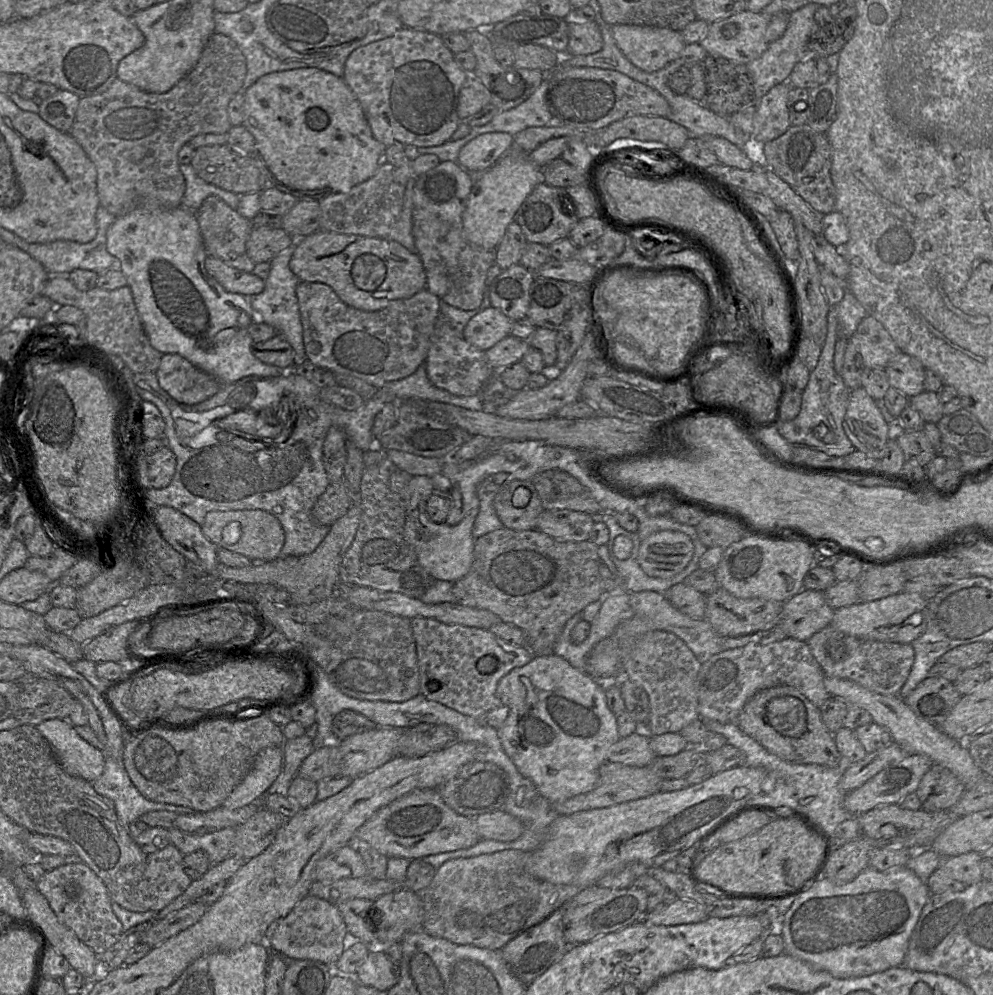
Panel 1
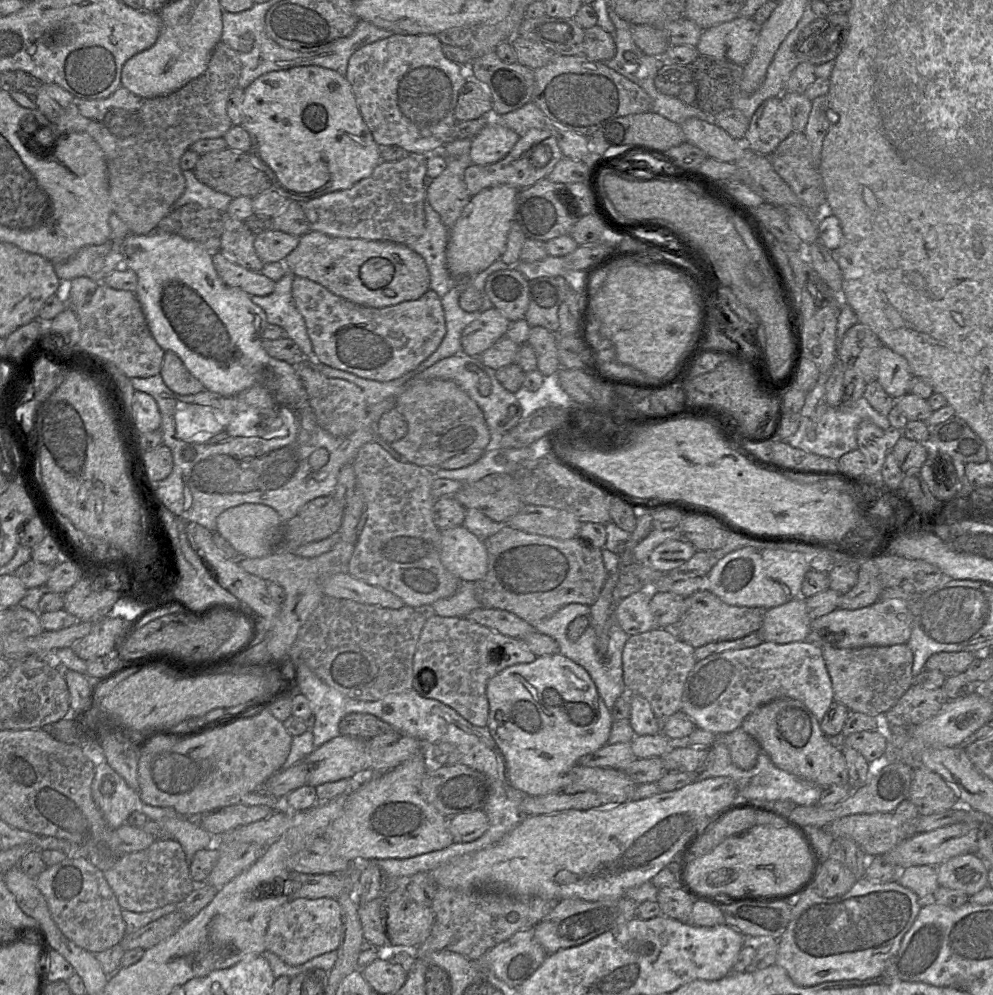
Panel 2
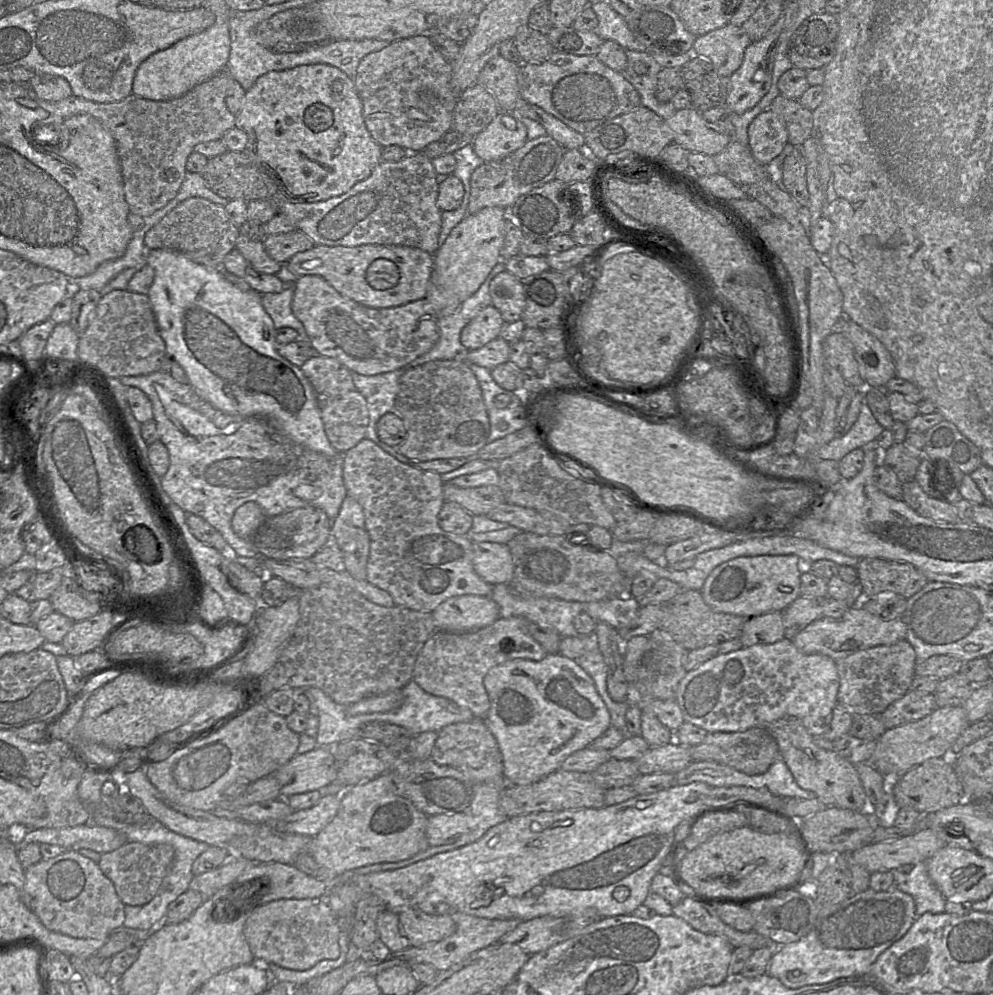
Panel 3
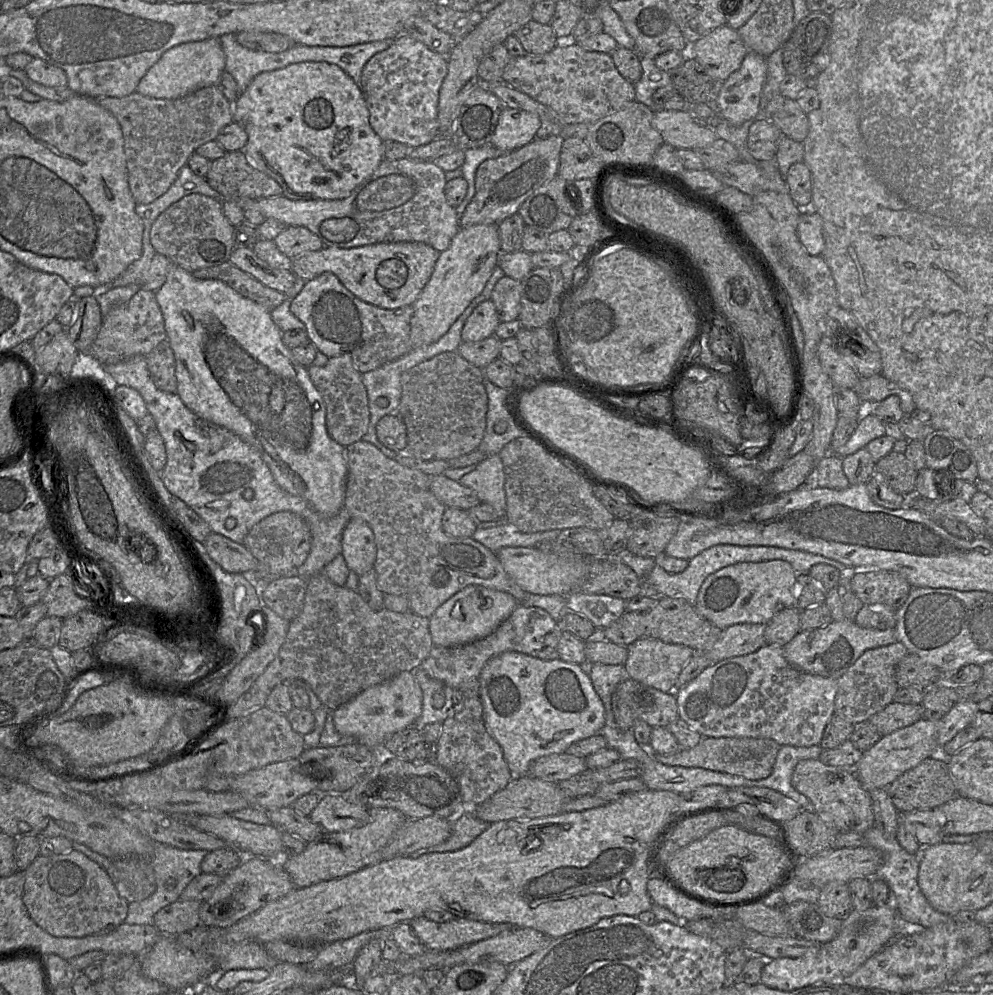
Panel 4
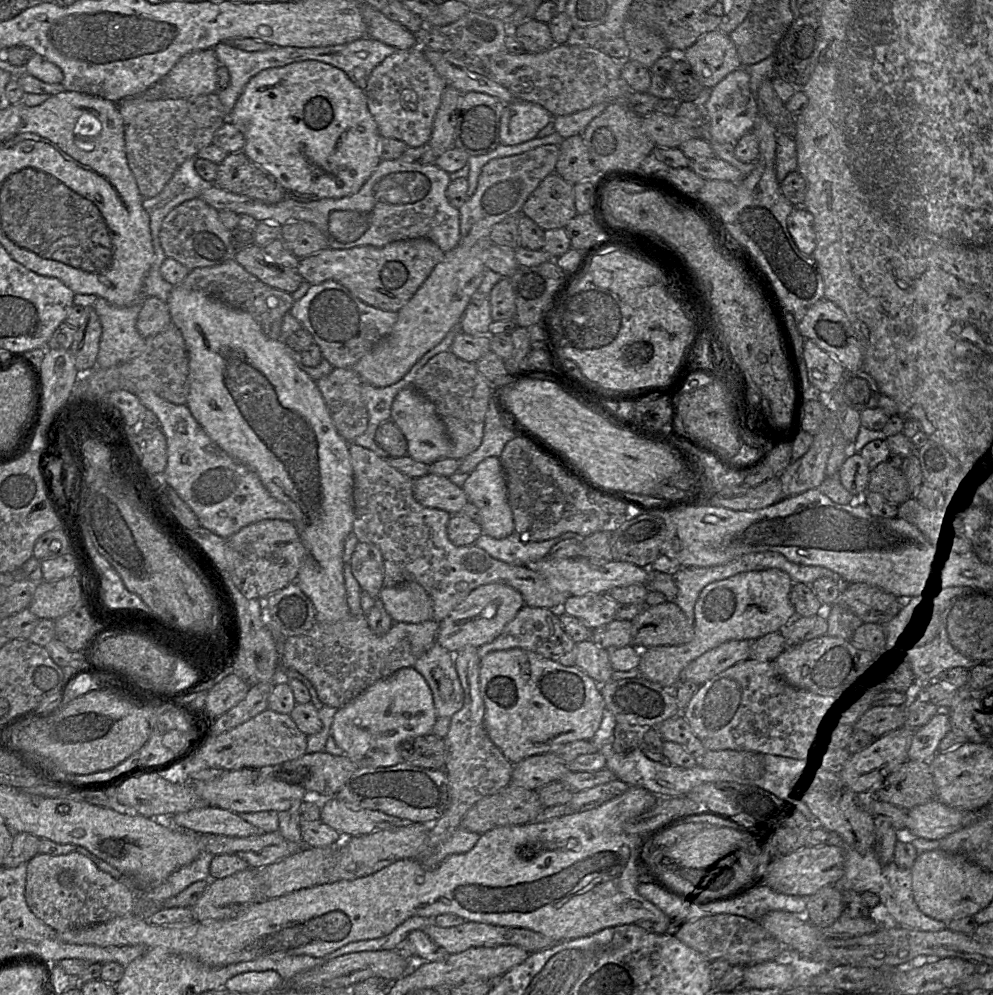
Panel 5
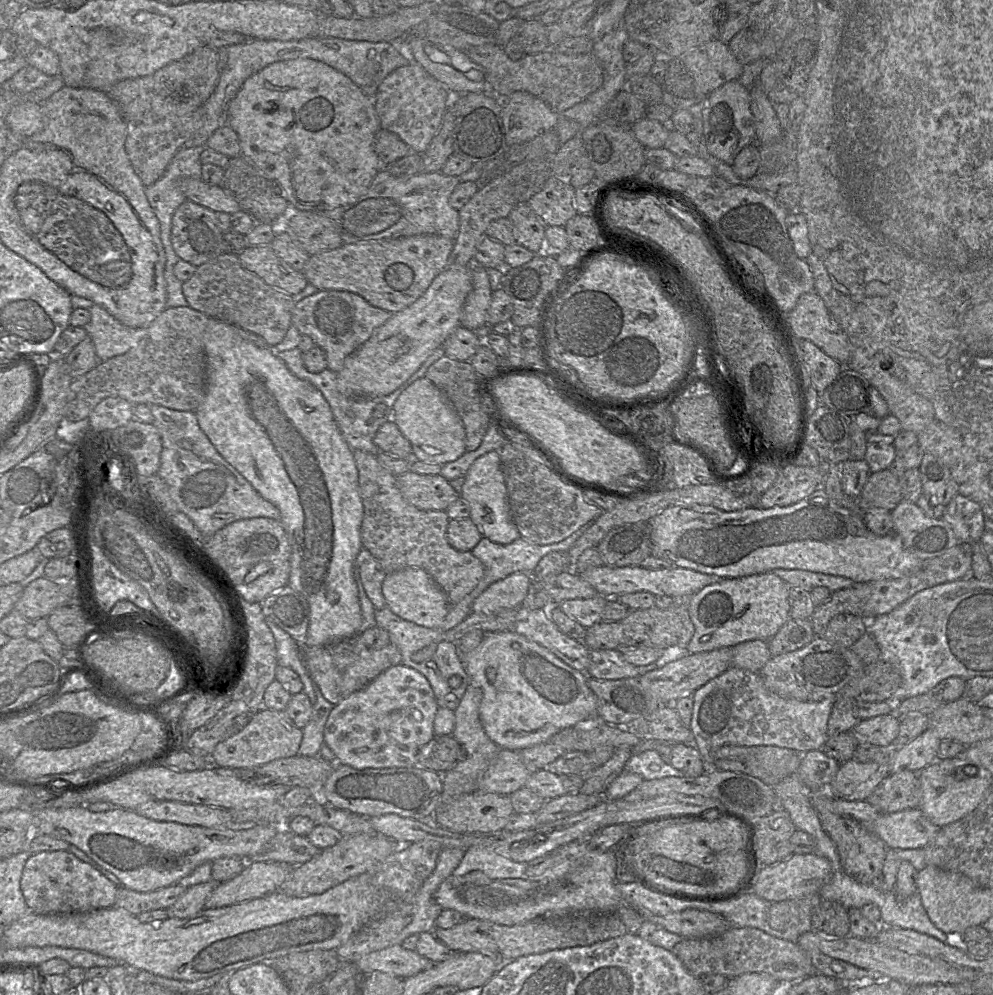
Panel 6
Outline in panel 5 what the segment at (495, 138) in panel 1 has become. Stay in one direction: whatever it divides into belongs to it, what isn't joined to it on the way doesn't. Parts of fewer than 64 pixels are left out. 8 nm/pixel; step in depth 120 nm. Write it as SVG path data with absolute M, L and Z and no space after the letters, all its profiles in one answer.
M526 101L505 103L499 129L501 145L513 146L535 139L551 121L552 115L538 104Z

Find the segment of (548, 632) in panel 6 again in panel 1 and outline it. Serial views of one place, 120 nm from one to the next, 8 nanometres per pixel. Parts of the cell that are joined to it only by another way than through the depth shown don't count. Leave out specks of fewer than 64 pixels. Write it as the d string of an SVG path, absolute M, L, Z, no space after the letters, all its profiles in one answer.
M431 618L411 619L420 674L420 693L462 714L471 716L480 724L498 729L507 719L509 708L497 696L497 685L512 669L522 667L535 657L526 647L513 645L486 629L459 624L445 624Z

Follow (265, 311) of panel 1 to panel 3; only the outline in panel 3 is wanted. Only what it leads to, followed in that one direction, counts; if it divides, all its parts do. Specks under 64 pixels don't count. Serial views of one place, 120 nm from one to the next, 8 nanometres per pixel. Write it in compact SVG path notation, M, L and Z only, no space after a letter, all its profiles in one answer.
M285 287L279 293L261 295L261 303L273 320L276 329L290 327L297 331L298 339L310 343L309 336L301 321L292 312L294 289Z

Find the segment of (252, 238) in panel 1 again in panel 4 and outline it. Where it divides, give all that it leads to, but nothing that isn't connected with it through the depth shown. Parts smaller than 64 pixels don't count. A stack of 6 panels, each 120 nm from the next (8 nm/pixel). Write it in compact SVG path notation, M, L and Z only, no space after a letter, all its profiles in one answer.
M287 226L273 241L277 248L290 259L302 253L318 251L324 247L317 235L300 226Z

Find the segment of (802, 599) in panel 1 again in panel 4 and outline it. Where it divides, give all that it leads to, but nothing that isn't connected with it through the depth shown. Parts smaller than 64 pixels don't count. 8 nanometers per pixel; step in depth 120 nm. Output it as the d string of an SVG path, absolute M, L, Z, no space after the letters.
M735 624L723 629L718 641L704 653L716 664L724 659L753 653L766 645L766 624Z

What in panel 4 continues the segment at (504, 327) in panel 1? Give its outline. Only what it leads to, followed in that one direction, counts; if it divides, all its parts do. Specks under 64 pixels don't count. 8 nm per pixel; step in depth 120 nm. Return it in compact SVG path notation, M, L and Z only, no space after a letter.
M491 299L481 302L467 318L462 328L463 342L476 342L495 334L500 321Z

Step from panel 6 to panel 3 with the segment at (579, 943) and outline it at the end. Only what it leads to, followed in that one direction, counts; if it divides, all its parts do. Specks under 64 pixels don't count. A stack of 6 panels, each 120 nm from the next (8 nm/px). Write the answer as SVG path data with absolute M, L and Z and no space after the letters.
M418 907L409 908L398 914L401 929L412 947L438 942L456 930L450 915L430 915Z

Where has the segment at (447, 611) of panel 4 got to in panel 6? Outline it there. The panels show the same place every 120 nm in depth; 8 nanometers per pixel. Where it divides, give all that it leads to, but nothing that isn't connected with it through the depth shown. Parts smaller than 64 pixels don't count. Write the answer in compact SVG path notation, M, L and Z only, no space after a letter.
M516 572L486 588L473 602L472 613L492 614L521 605L532 591L532 573Z

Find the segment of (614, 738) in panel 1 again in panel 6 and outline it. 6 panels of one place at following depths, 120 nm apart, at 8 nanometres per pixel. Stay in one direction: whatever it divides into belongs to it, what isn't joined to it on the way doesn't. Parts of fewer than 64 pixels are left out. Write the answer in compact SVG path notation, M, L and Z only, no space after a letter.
M498 631L498 632L484 632L484 636L480 645L474 650L461 654L461 661L471 679L471 683L478 687L482 692L482 698L479 706L479 717L482 727L486 735L493 741L500 749L508 749L512 751L521 751L525 748L549 742L550 739L559 731L577 725L580 722L586 722L597 715L597 697L587 684L588 676L576 669L571 668L555 654L540 644L527 639L514 631Z

